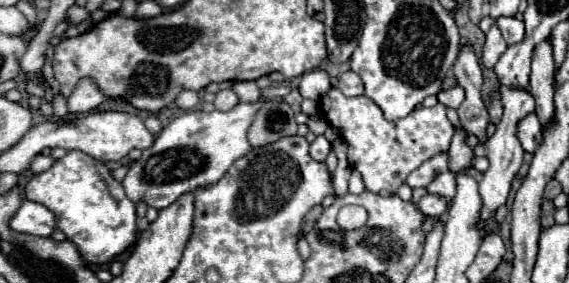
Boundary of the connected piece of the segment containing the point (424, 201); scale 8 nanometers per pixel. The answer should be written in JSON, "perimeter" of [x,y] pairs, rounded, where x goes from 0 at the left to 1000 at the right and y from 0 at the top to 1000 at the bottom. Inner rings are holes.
{"perimeter":[[[747,686],[747,693],[740,693],[733,728],[747,763],[768,770],[786,742],[786,707],[779,693],[768,693],[768,686]]]}

